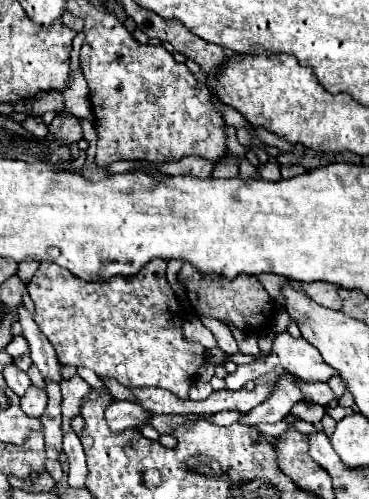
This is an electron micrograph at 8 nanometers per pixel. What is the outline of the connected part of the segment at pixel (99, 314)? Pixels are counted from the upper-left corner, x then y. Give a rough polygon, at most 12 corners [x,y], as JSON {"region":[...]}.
{"region":[[165,260],[91,284],[43,262],[27,290],[63,366],[187,398]]}

